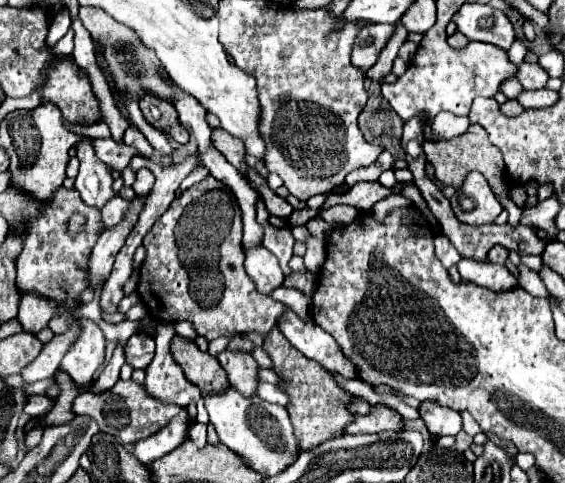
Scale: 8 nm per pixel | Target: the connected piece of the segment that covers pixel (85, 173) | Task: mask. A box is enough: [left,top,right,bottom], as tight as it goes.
[75,142,113,208]

